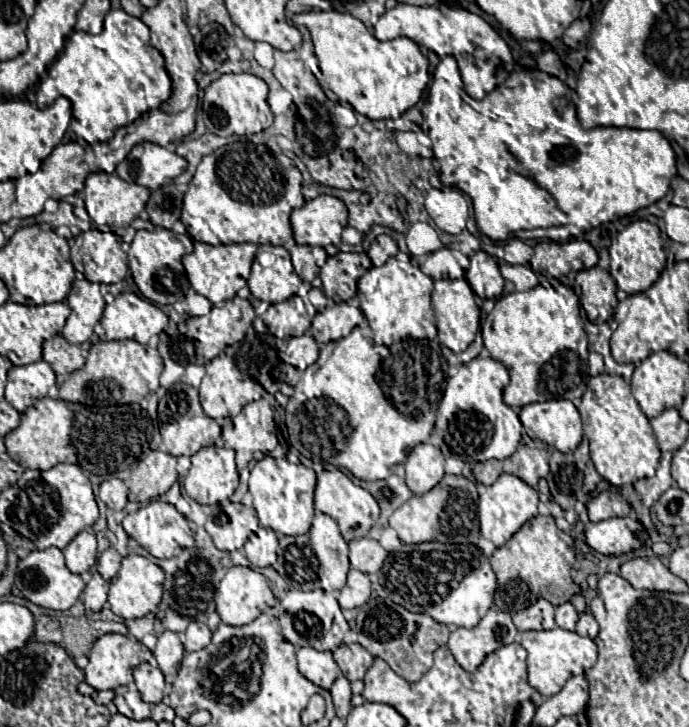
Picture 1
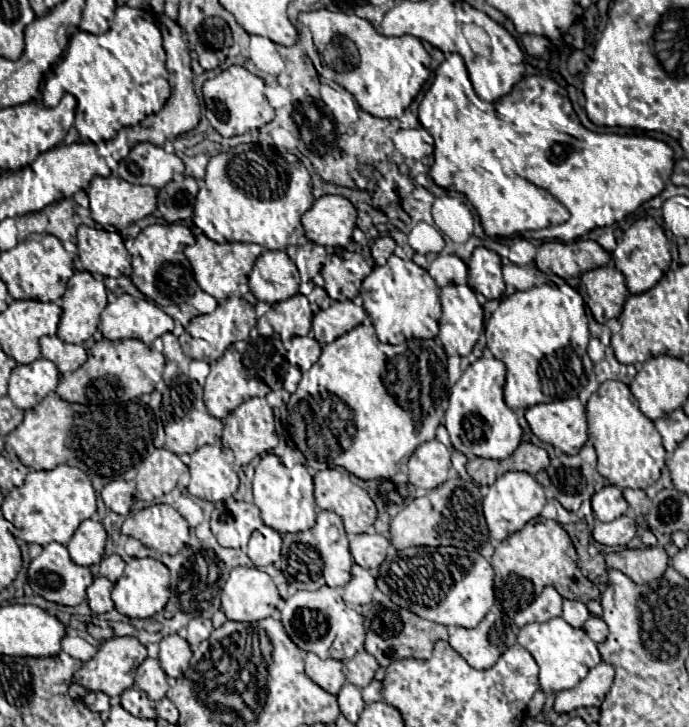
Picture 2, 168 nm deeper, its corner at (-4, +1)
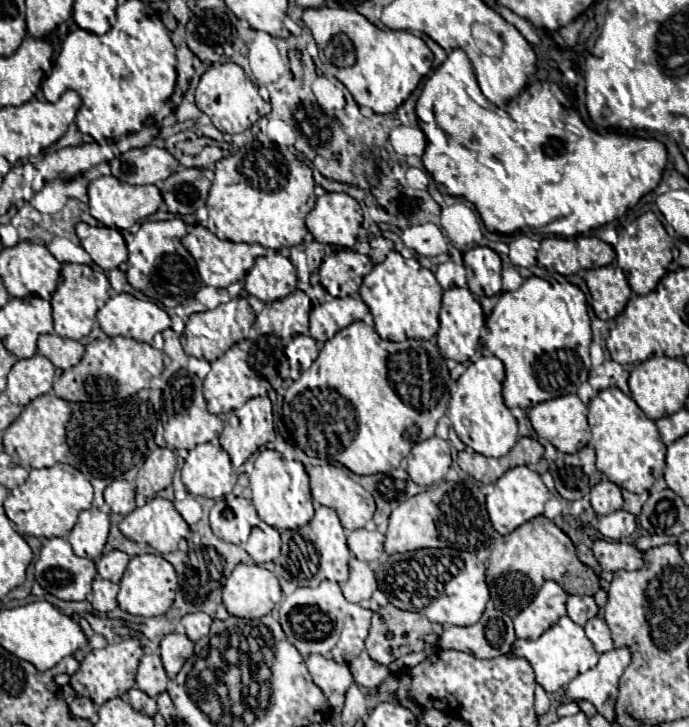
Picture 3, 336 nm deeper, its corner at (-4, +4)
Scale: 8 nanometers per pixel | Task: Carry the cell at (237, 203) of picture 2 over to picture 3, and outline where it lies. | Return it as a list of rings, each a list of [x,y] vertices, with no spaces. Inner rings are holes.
[[[258,140],[244,146],[236,154],[222,158],[216,164],[214,170],[214,182],[210,188],[210,196],[206,202],[208,208],[208,226],[214,230],[216,236],[232,240],[232,242],[248,242],[248,244],[262,244],[264,248],[280,250],[280,248],[292,248],[294,244],[300,244],[304,236],[308,234],[308,228],[304,224],[308,212],[316,204],[314,194],[314,178],[312,170],[300,162],[294,156],[284,156],[278,148],[264,148]]]

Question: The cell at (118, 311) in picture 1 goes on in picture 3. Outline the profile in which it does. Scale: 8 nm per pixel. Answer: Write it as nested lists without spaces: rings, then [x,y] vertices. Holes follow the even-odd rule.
[[[114,294],[96,314],[100,328],[108,336],[128,336],[152,344],[156,332],[170,328],[170,316],[150,300],[138,300],[132,294]]]

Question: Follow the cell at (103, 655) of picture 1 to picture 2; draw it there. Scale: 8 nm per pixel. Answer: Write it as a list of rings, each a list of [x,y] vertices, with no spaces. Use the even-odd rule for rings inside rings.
[[[112,637],[112,639],[104,641],[100,645],[98,653],[74,673],[74,683],[80,683],[80,685],[88,687],[90,691],[102,691],[110,697],[122,695],[126,689],[130,689],[134,685],[134,673],[146,657],[148,657],[148,651],[136,637]]]

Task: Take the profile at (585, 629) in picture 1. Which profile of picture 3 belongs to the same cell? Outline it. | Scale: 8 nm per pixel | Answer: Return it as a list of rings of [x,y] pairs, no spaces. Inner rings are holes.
[[[596,616],[596,618],[588,620],[584,630],[586,630],[586,636],[590,638],[590,642],[594,644],[596,652],[602,654],[602,652],[608,652],[608,650],[614,648],[612,636],[610,636],[610,628],[608,628],[608,624],[602,618]]]

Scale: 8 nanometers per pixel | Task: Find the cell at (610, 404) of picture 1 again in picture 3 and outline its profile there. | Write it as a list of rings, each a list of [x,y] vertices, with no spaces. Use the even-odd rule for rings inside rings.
[[[618,388],[602,390],[588,404],[588,422],[592,430],[592,446],[596,450],[596,468],[620,488],[642,494],[652,488],[652,484],[662,478],[666,460],[666,446],[660,440],[656,424],[646,418],[638,404]]]

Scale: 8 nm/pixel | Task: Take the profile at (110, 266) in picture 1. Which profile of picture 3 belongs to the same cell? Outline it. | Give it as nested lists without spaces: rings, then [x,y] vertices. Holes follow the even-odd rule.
[[[78,222],[76,234],[82,242],[82,248],[92,256],[92,260],[102,270],[118,268],[128,260],[126,242],[118,230],[106,226],[88,226],[84,222]]]

